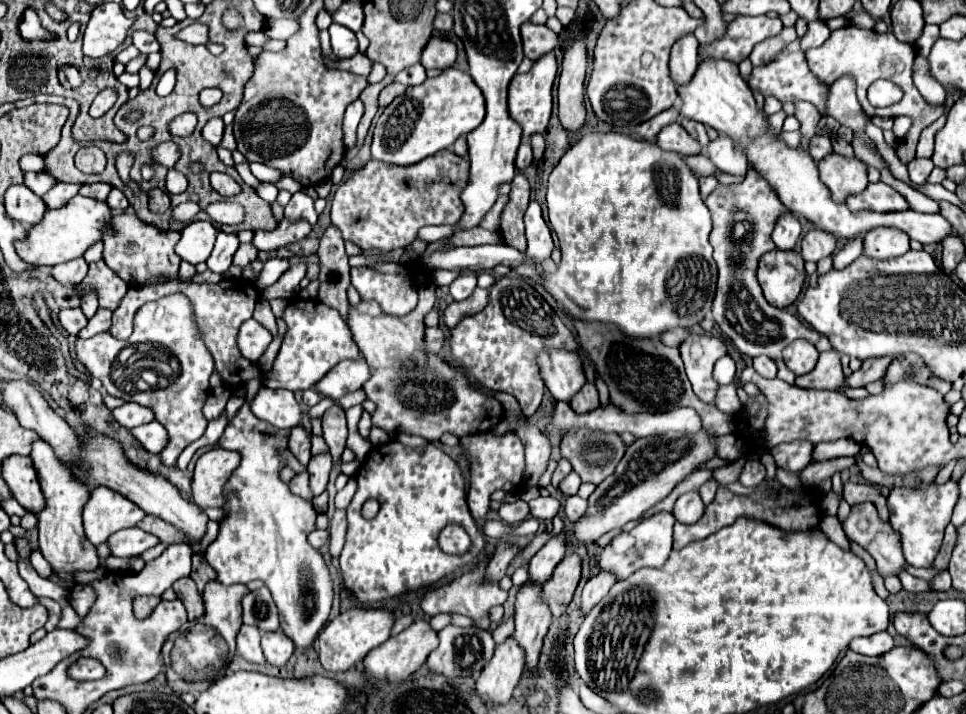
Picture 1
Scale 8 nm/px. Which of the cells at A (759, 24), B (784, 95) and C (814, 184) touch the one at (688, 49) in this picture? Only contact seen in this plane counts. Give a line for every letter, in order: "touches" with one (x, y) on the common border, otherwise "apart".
A: touches (698, 52)
B: apart
C: touches (692, 77)

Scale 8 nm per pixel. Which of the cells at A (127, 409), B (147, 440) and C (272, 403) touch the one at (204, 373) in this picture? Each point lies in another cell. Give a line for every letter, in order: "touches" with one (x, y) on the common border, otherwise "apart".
A: touches (143, 406)
B: touches (166, 434)
C: apart

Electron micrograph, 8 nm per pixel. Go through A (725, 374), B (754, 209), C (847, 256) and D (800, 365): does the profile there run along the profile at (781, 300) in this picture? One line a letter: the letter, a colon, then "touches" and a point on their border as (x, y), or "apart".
A: apart
B: touches (760, 285)
C: apart
D: apart

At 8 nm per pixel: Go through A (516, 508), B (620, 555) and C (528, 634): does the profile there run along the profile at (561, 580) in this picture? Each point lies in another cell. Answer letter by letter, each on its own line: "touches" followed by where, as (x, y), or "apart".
A: apart
B: apart
C: touches (545, 603)

